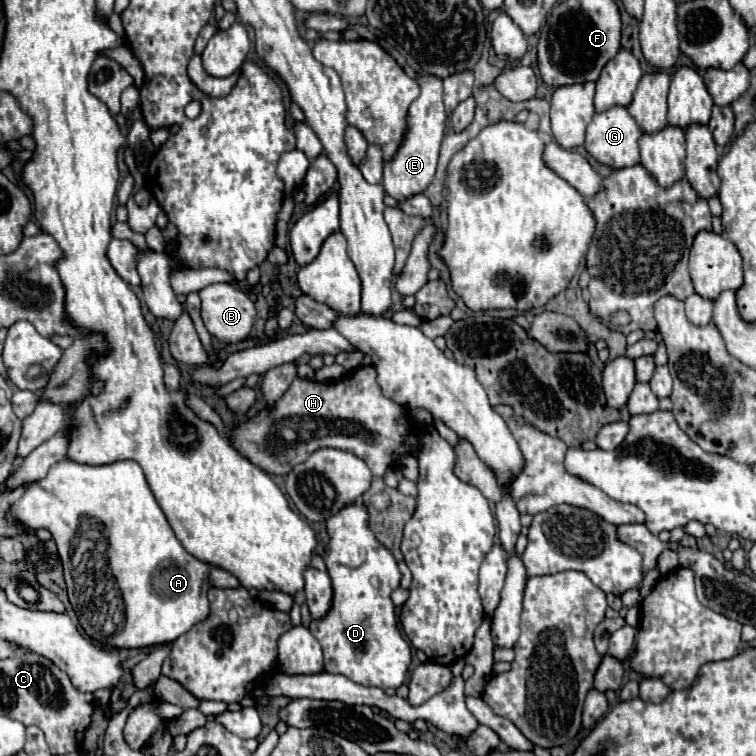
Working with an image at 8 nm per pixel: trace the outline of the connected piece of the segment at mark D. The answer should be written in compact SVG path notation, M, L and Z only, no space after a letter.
M349 503L327 519L329 553L327 573L333 581L333 605L327 617L311 621L309 631L321 643L327 673L341 673L365 687L397 689L407 679L411 651L401 637L395 619L391 591L399 587L401 571L393 553L381 545L369 527L369 511L363 503Z

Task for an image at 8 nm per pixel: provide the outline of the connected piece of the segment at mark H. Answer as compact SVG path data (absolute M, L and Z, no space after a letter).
M367 365L357 367L351 375L345 375L337 383L317 383L295 377L287 393L273 407L265 407L255 417L231 427L231 445L253 465L273 475L287 475L295 463L303 463L317 447L337 447L363 459L373 477L383 477L385 471L391 465L397 465L405 455L417 455L421 451L419 437L407 435L409 429L411 421L405 407L383 397L381 387L377 385L377 371L373 365Z

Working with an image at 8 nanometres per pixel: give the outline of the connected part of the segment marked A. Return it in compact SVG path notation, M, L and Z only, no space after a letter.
M63 459L63 461L55 463L41 481L35 481L29 487L29 491L25 491L25 495L19 499L17 507L13 507L11 513L13 513L13 517L23 521L29 529L45 527L45 529L51 531L51 535L53 535L53 539L57 543L57 549L59 549L59 557L63 561L69 601L71 601L71 605L73 605L73 609L75 609L75 613L79 617L79 623L85 629L85 633L89 637L93 637L95 641L99 641L101 645L109 645L109 647L115 647L115 649L143 649L143 647L173 643L179 635L189 631L189 627L193 627L195 623L205 619L205 615L209 615L209 601L207 601L209 565L205 561L199 561L197 557L193 557L191 553L187 553L183 549L183 545L175 537L173 529L169 527L161 507L157 505L157 501L155 501L149 485L145 481L145 477L141 477L139 463L135 463L135 461L117 461L117 463L111 463L111 465L77 465L71 459Z

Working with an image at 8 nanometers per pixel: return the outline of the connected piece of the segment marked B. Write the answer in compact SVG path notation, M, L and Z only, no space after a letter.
M213 283L199 291L201 319L211 335L223 343L247 339L255 323L255 305L247 293L229 283Z

